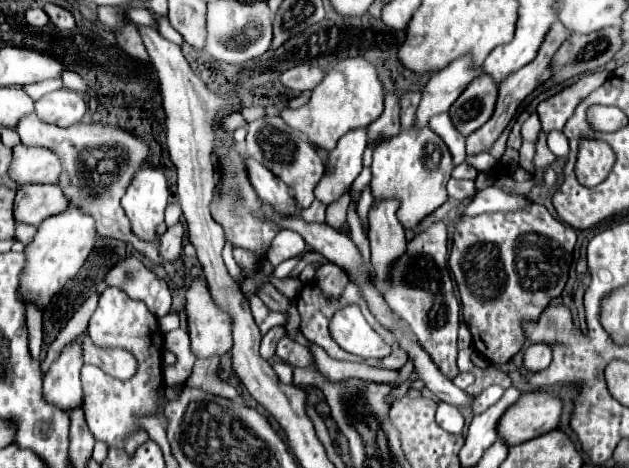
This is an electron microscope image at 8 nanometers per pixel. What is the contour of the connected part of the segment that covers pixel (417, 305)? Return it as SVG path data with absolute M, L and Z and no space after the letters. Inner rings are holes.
M443 221L433 223L429 229L417 233L407 243L407 251L397 261L393 261L387 273L383 295L389 303L389 309L409 323L413 333L419 337L419 343L441 369L441 373L447 377L451 375L449 379L453 379L459 373L455 361L461 303L453 293L453 281L447 267L447 225Z

